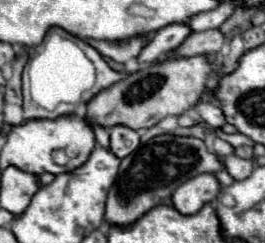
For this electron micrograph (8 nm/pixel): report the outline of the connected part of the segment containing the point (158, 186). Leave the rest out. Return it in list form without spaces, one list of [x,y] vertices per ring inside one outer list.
[[[174,134],[154,136],[152,140],[142,144],[136,152],[122,158],[118,178],[108,192],[106,220],[110,224],[118,224],[118,226],[128,226],[128,224],[136,222],[150,208],[158,206],[160,200],[168,198],[182,180],[184,182],[190,180],[190,170],[192,170],[192,178],[194,178],[204,172],[216,174],[216,172],[224,170],[224,164],[218,154],[208,152],[204,140],[200,140],[200,138],[174,136]]]

